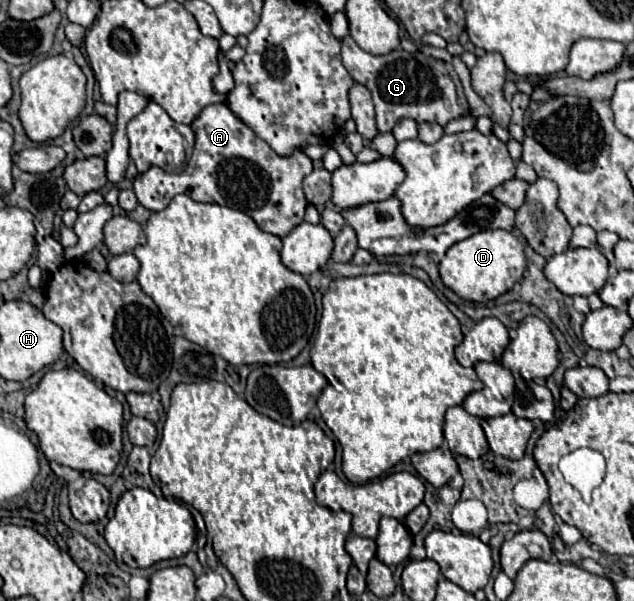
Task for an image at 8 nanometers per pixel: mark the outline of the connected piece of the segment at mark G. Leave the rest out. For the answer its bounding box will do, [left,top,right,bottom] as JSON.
[341,35,469,133]

